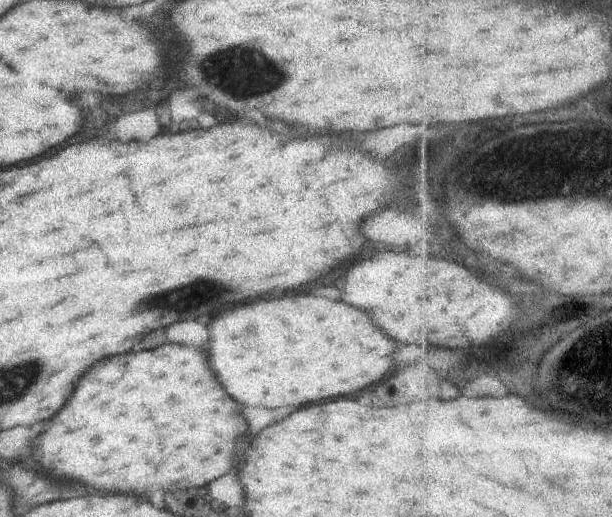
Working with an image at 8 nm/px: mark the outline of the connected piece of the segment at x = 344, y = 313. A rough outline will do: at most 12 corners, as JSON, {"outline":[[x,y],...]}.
{"outline":[[323,297],[221,311],[204,352],[243,407],[352,397],[396,369]]}

